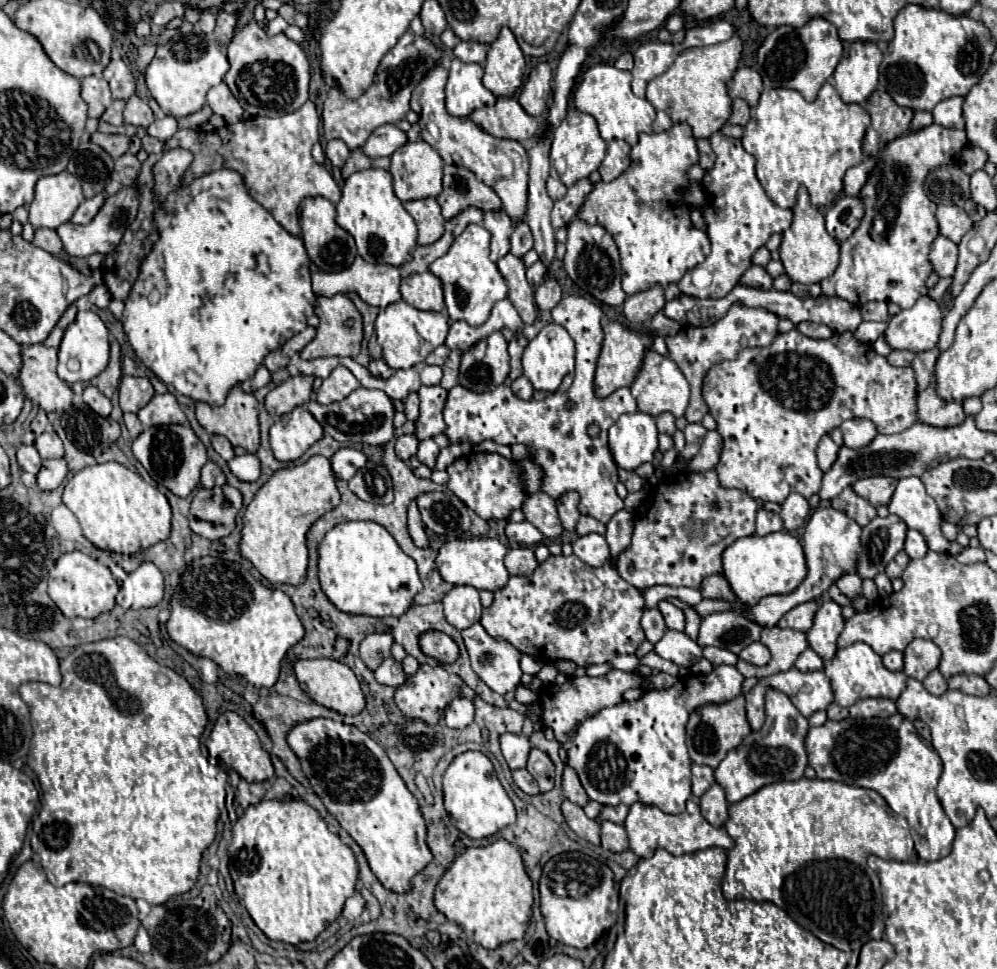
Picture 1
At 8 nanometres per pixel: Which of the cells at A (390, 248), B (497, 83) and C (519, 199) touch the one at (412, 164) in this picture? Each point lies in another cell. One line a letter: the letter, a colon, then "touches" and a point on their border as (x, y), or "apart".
A: touches (393, 188)
B: apart
C: touches (434, 149)

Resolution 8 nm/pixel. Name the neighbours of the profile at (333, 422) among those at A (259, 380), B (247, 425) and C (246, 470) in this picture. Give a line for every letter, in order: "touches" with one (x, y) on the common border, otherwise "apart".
A: apart
B: apart
C: apart

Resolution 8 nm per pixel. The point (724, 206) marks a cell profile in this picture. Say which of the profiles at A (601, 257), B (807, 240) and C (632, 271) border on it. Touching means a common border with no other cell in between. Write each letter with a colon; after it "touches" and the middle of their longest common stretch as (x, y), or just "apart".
A: apart
B: touches (791, 221)
C: touches (703, 260)

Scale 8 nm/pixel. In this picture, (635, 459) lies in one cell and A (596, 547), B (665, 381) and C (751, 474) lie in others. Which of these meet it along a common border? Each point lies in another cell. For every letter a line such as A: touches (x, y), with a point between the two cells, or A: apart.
A: apart
B: touches (646, 413)
C: apart

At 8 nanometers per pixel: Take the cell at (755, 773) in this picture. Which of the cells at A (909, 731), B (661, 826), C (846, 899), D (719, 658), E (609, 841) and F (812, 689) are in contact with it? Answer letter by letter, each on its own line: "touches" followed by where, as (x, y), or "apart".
A: touches (804, 746)
B: apart
C: touches (763, 786)
D: apart
E: apart
F: touches (789, 699)

